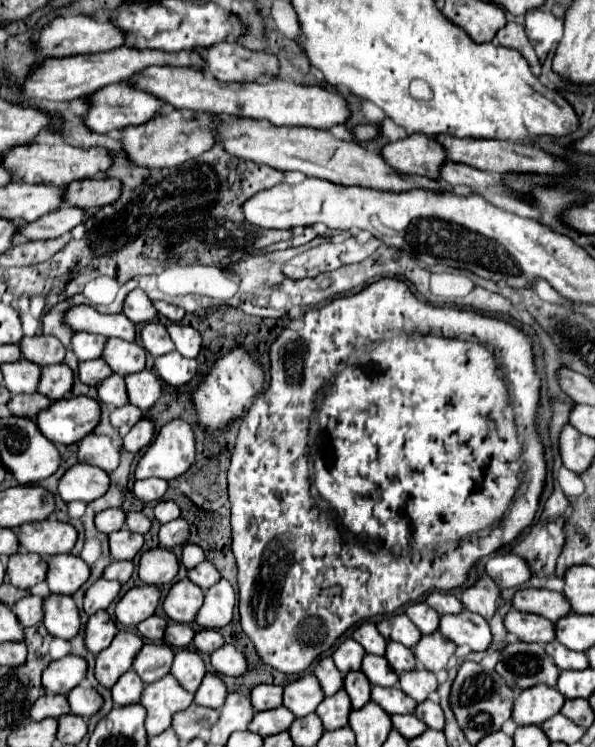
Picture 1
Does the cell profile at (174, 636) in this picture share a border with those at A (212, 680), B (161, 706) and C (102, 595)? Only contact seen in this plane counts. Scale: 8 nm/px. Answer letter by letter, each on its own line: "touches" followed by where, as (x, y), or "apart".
A: apart
B: apart
C: apart

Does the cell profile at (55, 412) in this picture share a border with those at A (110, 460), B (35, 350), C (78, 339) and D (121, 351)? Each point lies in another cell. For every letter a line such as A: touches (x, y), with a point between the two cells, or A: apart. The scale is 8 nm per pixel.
A: touches (84, 436)
B: apart
C: apart
D: apart

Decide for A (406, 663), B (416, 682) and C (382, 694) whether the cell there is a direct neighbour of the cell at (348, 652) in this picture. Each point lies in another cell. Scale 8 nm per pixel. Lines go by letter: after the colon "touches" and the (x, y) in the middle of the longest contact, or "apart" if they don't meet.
A: apart
B: apart
C: apart

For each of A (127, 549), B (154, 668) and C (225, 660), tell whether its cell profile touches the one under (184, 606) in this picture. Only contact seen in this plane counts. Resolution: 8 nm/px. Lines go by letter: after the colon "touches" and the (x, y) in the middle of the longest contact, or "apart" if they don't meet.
A: apart
B: apart
C: apart

